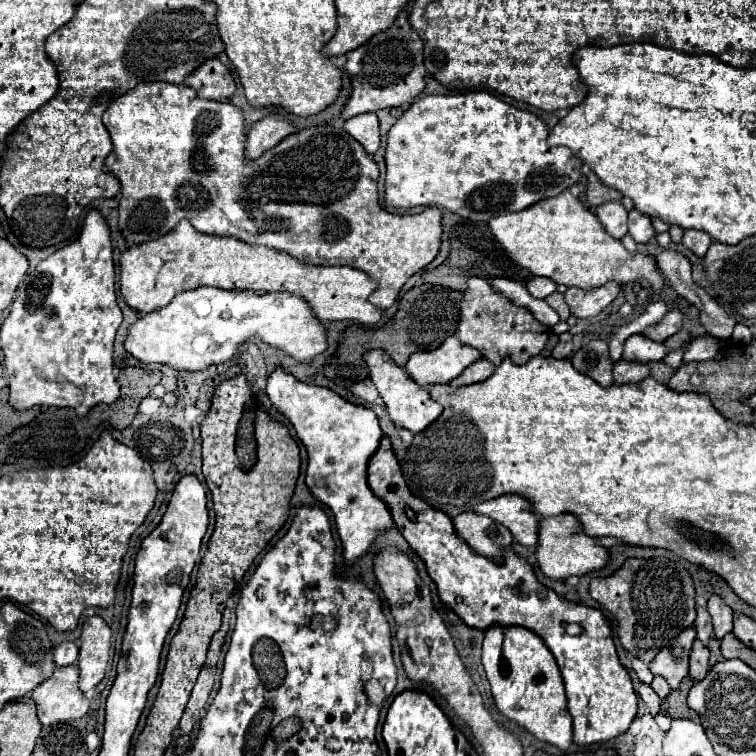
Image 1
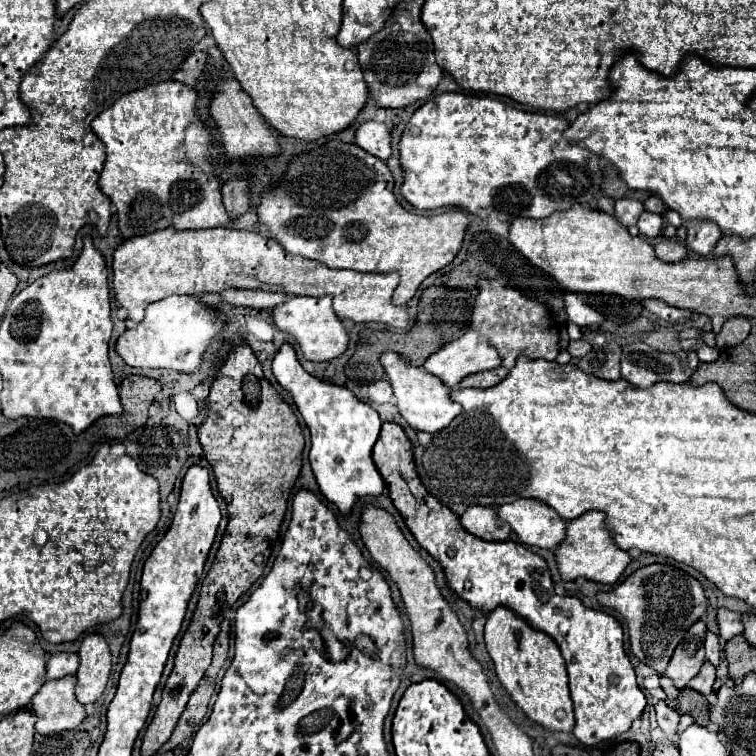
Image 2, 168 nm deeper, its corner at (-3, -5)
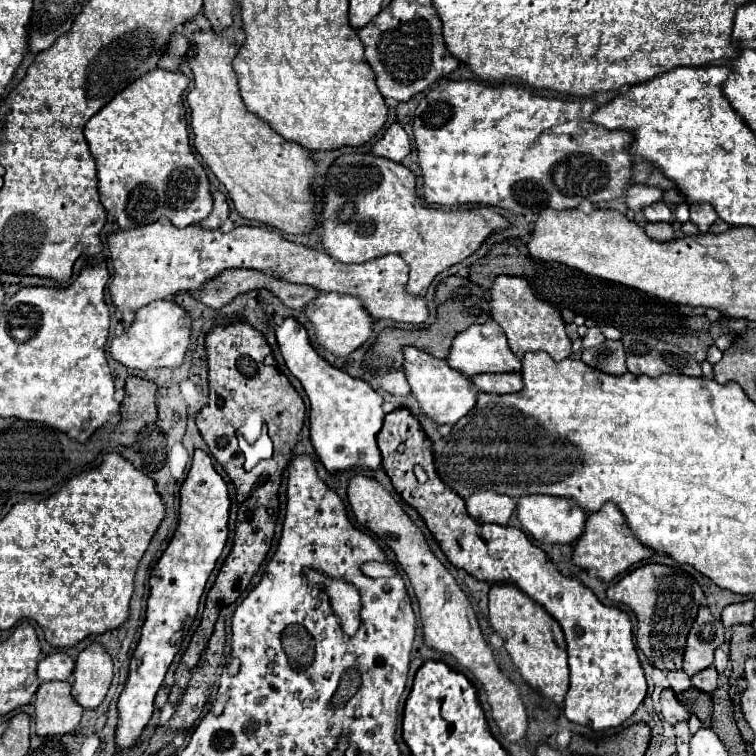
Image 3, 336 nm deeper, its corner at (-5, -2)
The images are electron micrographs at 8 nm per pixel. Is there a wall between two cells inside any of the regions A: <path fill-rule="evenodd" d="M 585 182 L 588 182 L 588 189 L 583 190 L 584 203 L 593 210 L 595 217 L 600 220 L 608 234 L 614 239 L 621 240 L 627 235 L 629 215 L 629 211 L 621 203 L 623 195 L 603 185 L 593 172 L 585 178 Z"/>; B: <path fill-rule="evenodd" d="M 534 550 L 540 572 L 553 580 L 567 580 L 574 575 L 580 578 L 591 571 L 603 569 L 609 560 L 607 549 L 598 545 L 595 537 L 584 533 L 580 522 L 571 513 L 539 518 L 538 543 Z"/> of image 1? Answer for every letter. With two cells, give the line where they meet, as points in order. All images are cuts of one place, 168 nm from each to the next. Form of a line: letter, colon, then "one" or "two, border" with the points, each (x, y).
A: two, border (620, 201), (607, 201), (592, 209)
B: one

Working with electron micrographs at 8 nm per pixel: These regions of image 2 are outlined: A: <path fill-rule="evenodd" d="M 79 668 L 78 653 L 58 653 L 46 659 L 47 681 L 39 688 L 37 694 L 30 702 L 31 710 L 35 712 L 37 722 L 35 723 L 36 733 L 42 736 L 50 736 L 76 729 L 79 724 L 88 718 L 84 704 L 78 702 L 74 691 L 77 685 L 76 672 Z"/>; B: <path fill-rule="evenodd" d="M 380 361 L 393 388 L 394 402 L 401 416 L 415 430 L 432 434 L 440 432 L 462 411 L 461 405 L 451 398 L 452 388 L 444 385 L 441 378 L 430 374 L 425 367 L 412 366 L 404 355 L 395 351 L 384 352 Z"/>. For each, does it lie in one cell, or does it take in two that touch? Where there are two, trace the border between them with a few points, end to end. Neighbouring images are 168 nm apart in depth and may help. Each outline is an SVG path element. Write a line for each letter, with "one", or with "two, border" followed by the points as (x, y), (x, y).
A: two, border (75, 675), (69, 674), (58, 679), (47, 680)
B: one

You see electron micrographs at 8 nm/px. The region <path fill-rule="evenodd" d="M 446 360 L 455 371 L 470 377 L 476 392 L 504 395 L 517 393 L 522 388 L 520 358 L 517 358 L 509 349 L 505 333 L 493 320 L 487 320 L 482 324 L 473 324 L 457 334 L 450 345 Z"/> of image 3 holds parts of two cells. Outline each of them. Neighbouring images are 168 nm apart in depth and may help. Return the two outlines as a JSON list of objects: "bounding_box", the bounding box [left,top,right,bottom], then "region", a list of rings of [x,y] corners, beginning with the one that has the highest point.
[{"bounding_box":[446,320,522,378],"region":[[[487,320],[482,324],[473,324],[457,334],[450,345],[446,360],[455,371],[470,378],[480,373],[521,372],[522,369],[520,358],[517,358],[509,349],[505,333],[493,320]]]},{"bounding_box":[470,372,522,395],"region":[[[520,372],[480,373],[470,378],[476,392],[494,395],[517,393],[522,388]]]}]

